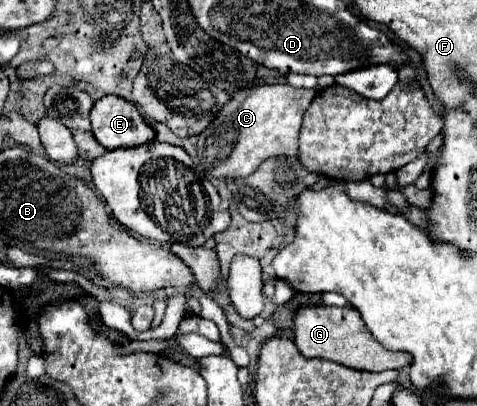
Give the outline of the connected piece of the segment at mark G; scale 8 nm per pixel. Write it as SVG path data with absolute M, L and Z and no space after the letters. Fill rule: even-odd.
M314 305L298 311L294 319L294 343L304 357L320 357L334 363L340 363L350 369L360 371L384 371L384 369L402 369L410 365L410 355L404 351L384 349L374 335L366 329L360 313L352 307L326 307Z

